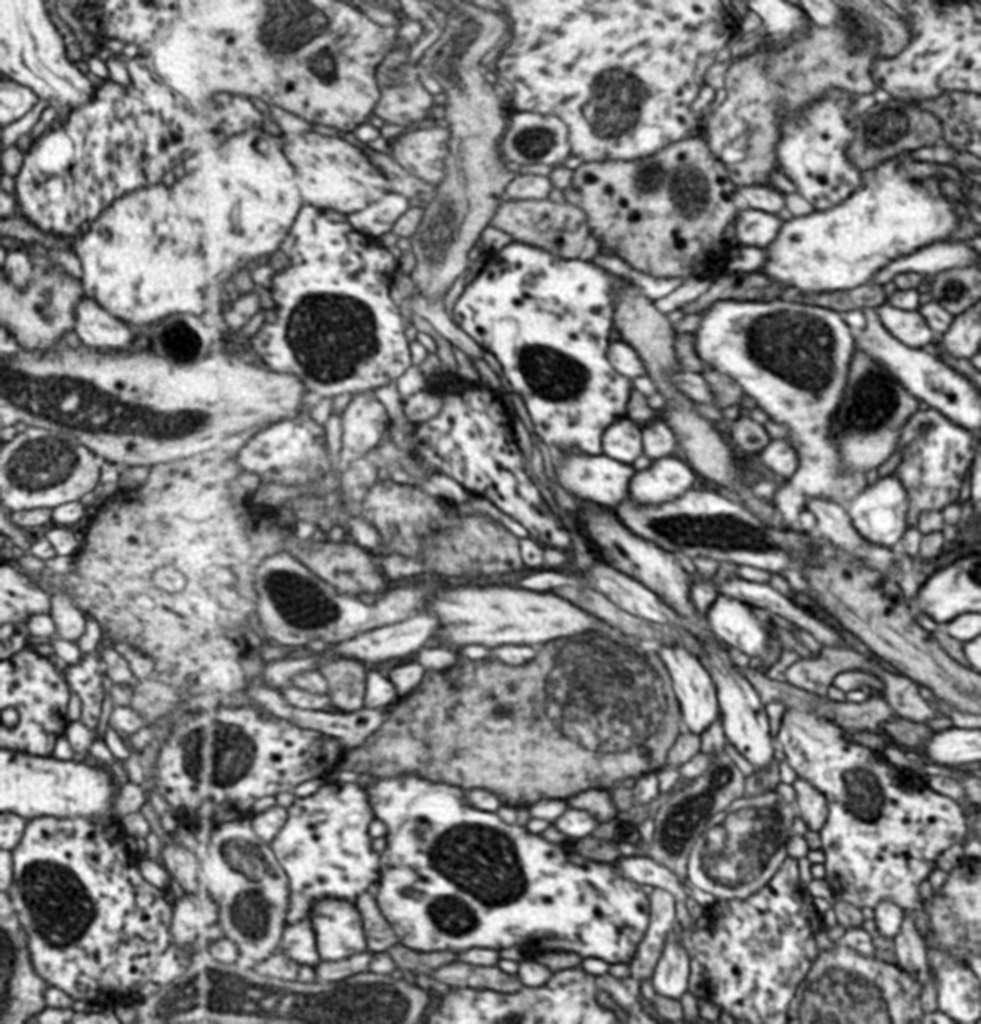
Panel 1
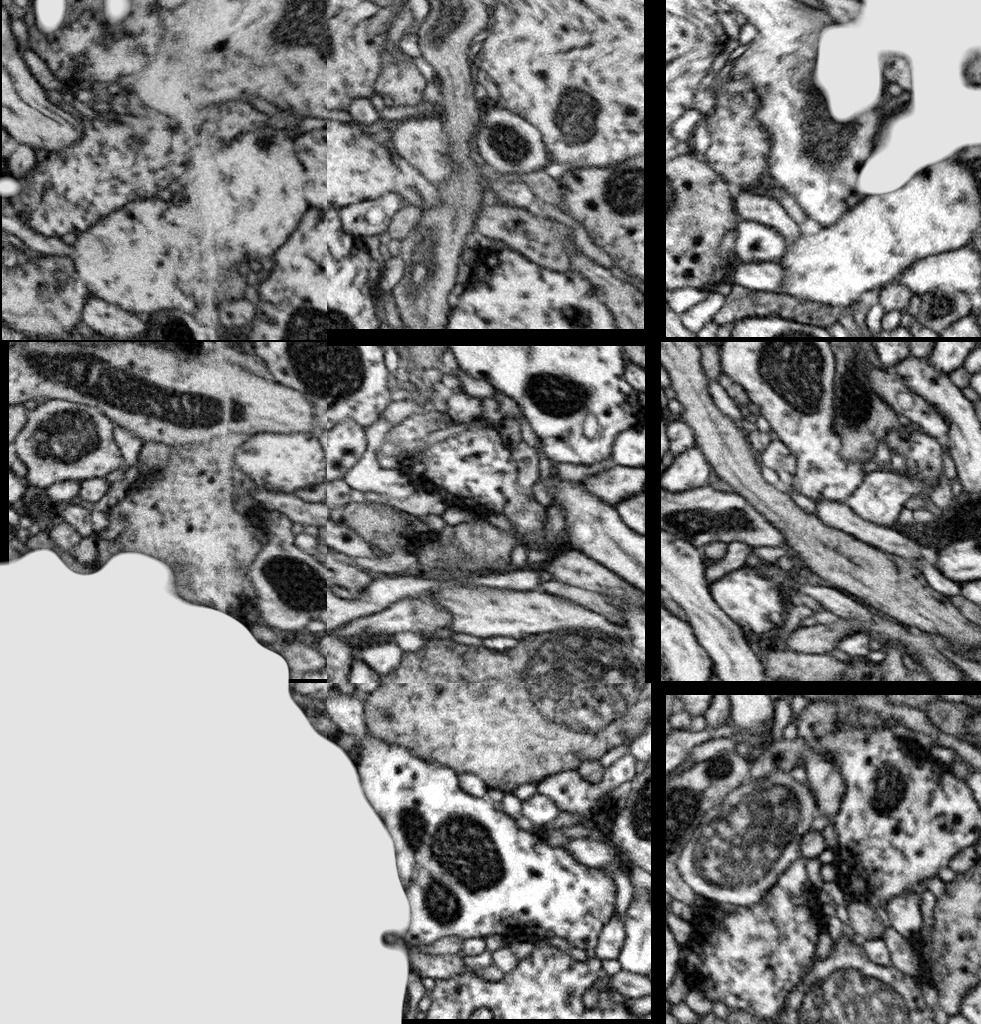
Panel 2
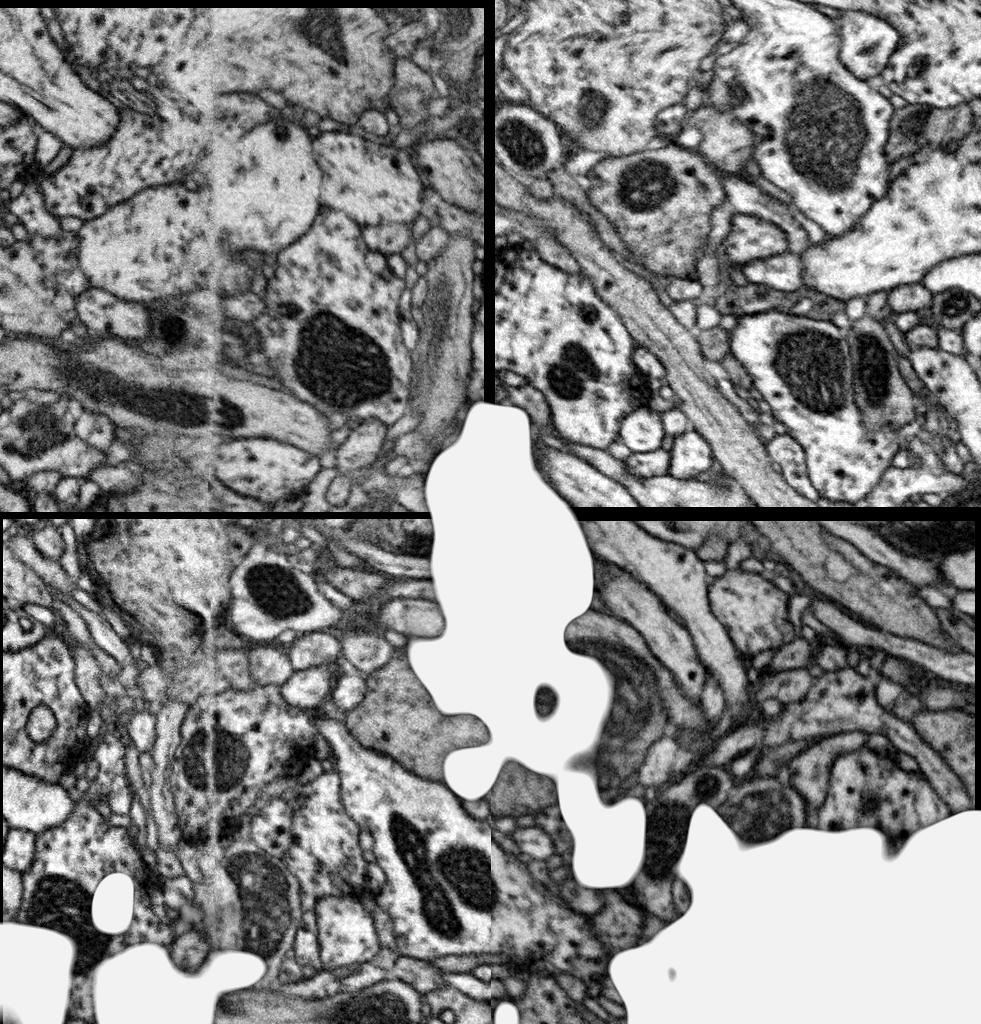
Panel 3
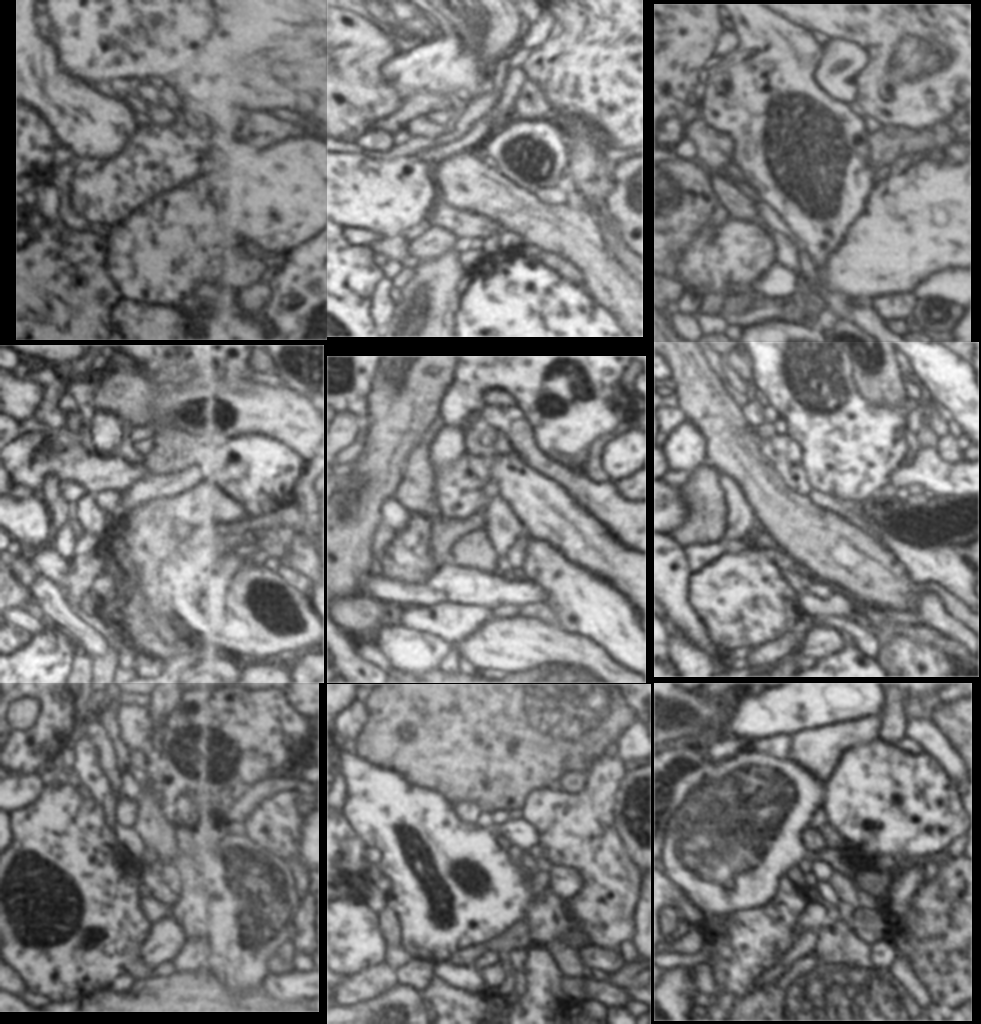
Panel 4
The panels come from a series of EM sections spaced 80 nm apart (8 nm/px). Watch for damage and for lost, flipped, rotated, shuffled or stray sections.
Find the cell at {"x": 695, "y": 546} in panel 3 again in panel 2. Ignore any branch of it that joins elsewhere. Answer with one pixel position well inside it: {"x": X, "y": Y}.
{"x": 705, "y": 514}

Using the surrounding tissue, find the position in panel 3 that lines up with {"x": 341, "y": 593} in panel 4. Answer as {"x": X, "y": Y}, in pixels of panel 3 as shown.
{"x": 353, "y": 568}

